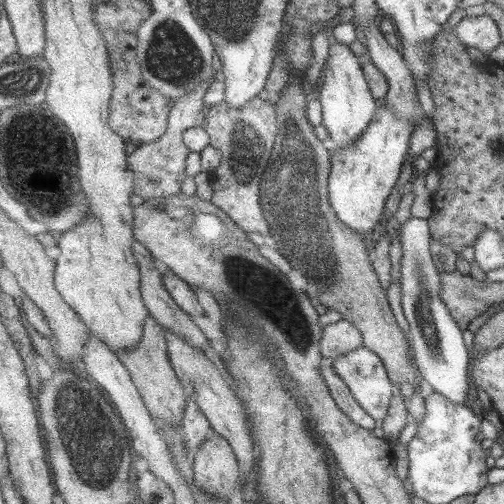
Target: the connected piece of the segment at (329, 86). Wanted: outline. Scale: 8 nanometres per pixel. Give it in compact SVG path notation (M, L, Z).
M327 30L327 38L331 55L328 58L325 79L319 93L319 101L323 108L321 124L328 131L331 148L345 148L352 146L365 134L376 116L380 103L373 96L360 57L351 52L349 45L337 42L333 38L332 30Z

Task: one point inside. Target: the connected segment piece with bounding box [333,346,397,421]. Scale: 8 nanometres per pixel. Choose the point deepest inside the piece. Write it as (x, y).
(365, 373)

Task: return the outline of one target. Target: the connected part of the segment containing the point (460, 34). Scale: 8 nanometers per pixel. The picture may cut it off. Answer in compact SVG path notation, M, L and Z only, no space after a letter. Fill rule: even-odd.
M489 15L462 18L453 29L457 39L466 47L476 48L484 54L490 54L501 43L501 30L497 22Z

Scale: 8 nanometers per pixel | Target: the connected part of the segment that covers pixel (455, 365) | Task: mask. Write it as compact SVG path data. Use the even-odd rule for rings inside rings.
M410 217L399 229L402 246L401 257L401 305L409 324L415 360L420 372L438 393L449 400L462 403L469 390L472 359L463 338L463 329L451 316L447 304L441 298L444 282L431 256L429 219Z

